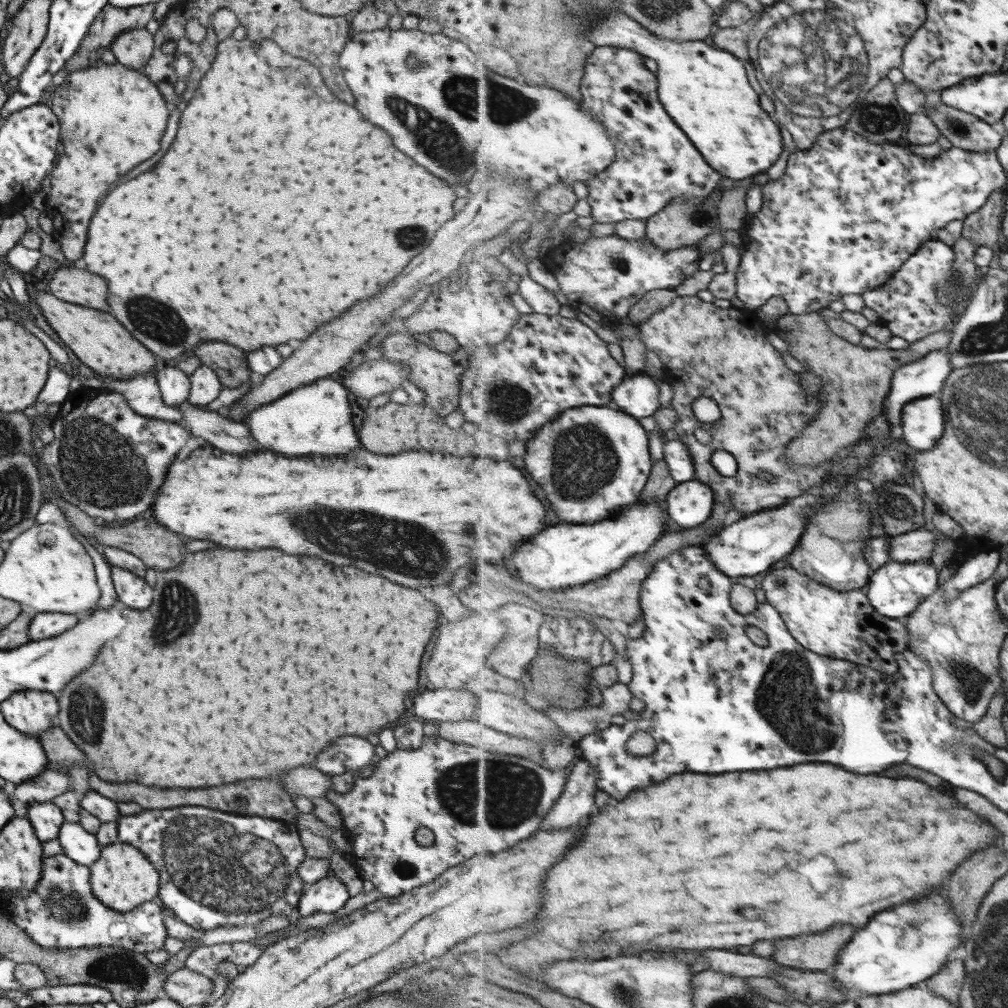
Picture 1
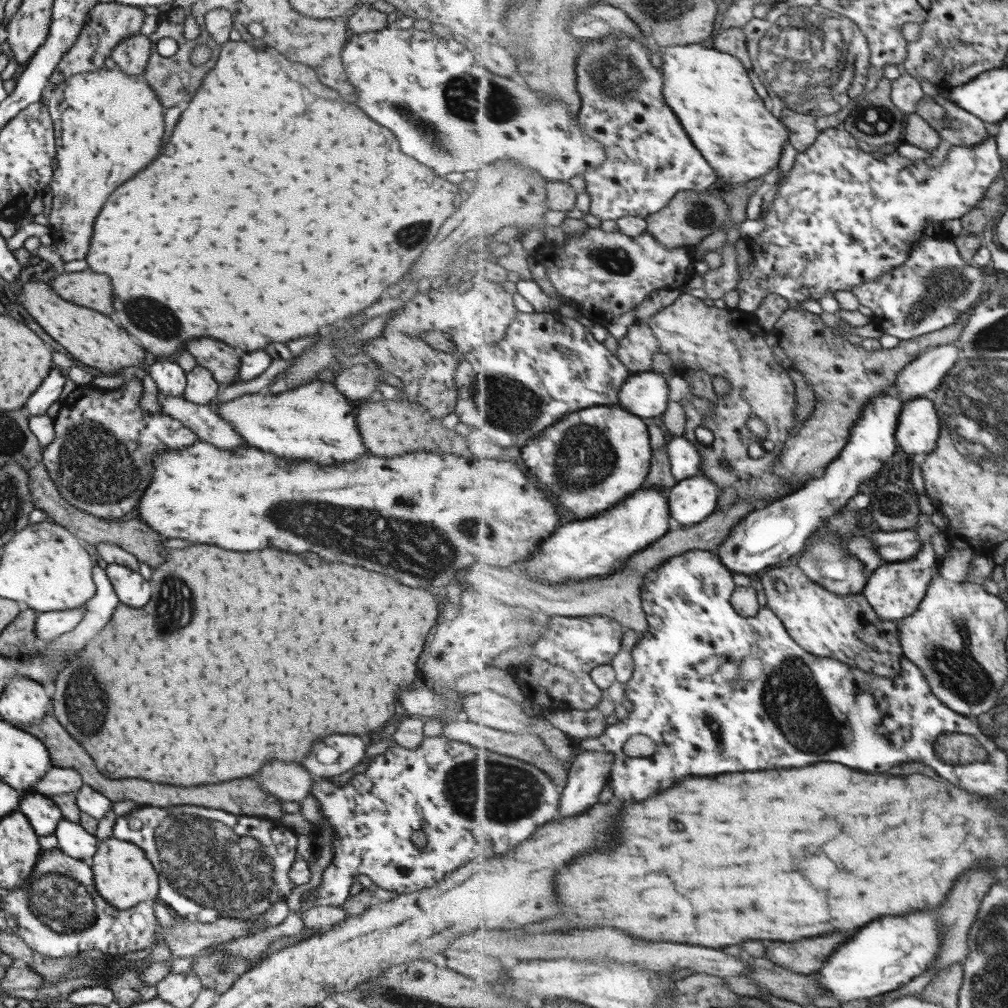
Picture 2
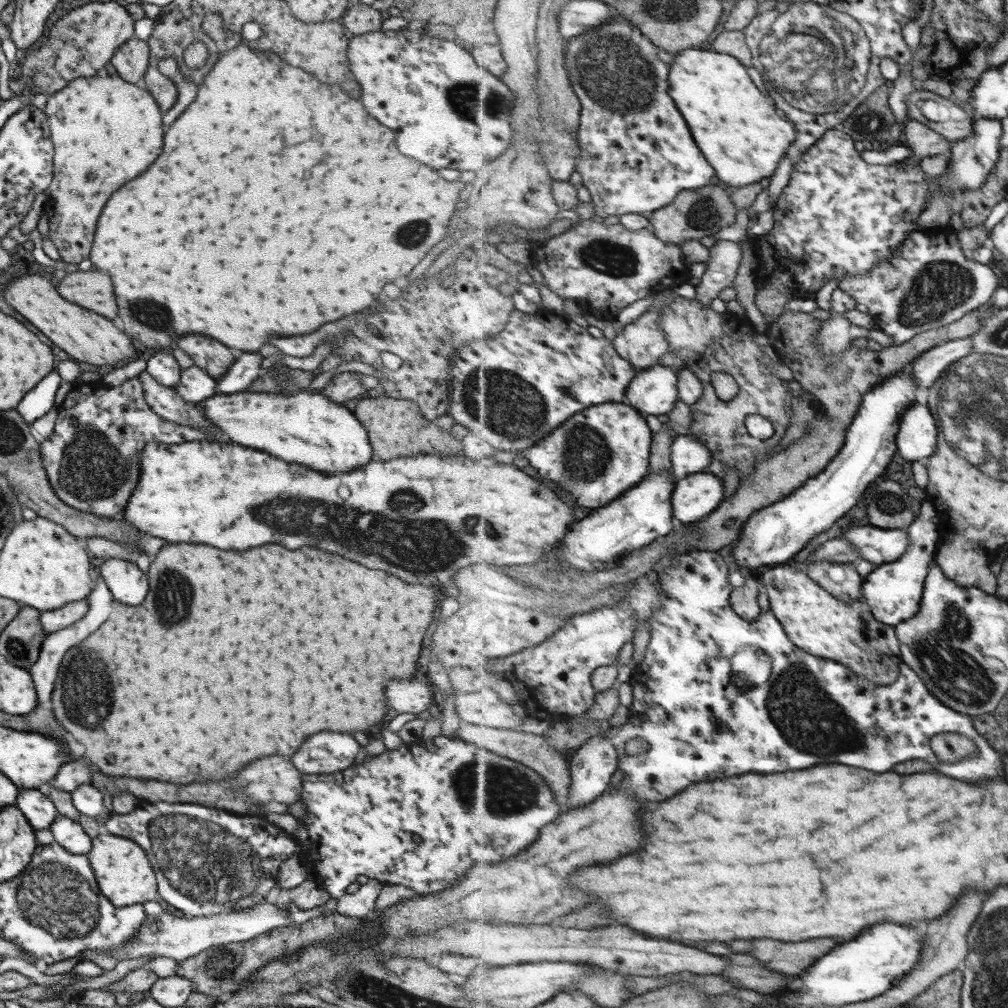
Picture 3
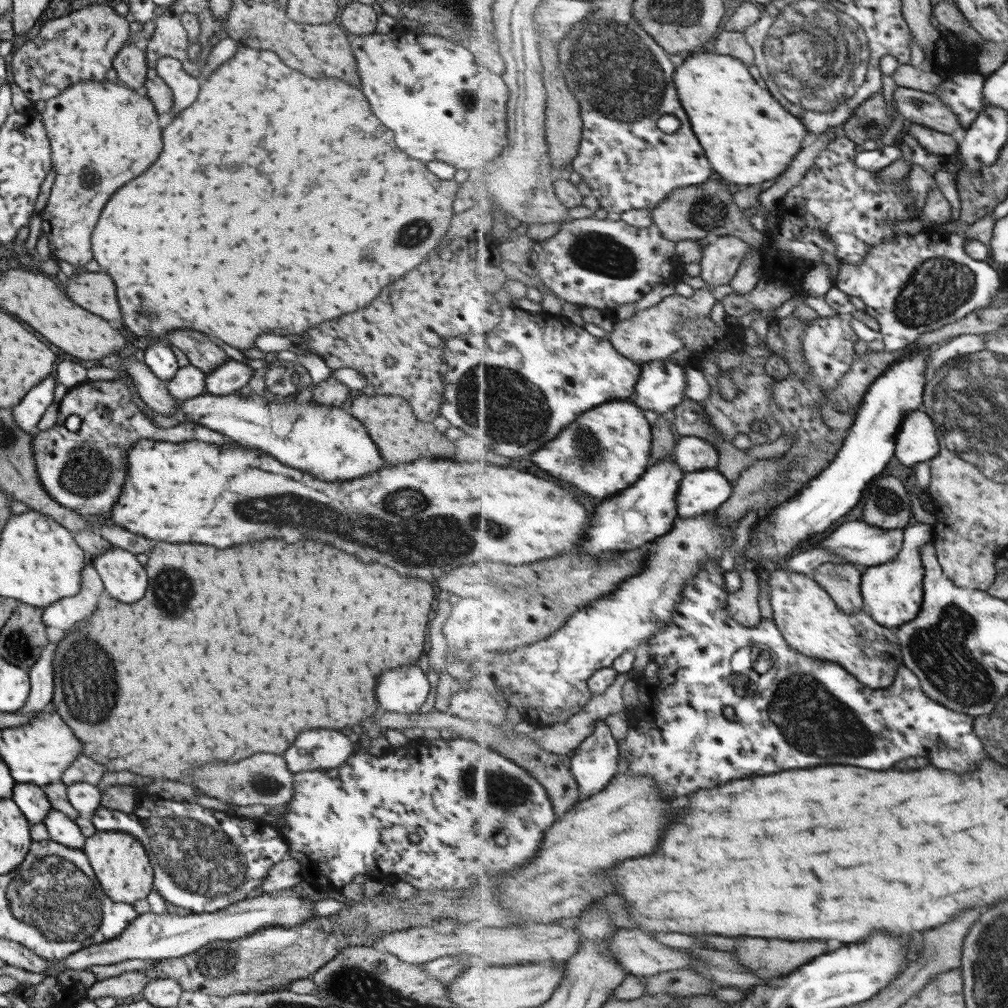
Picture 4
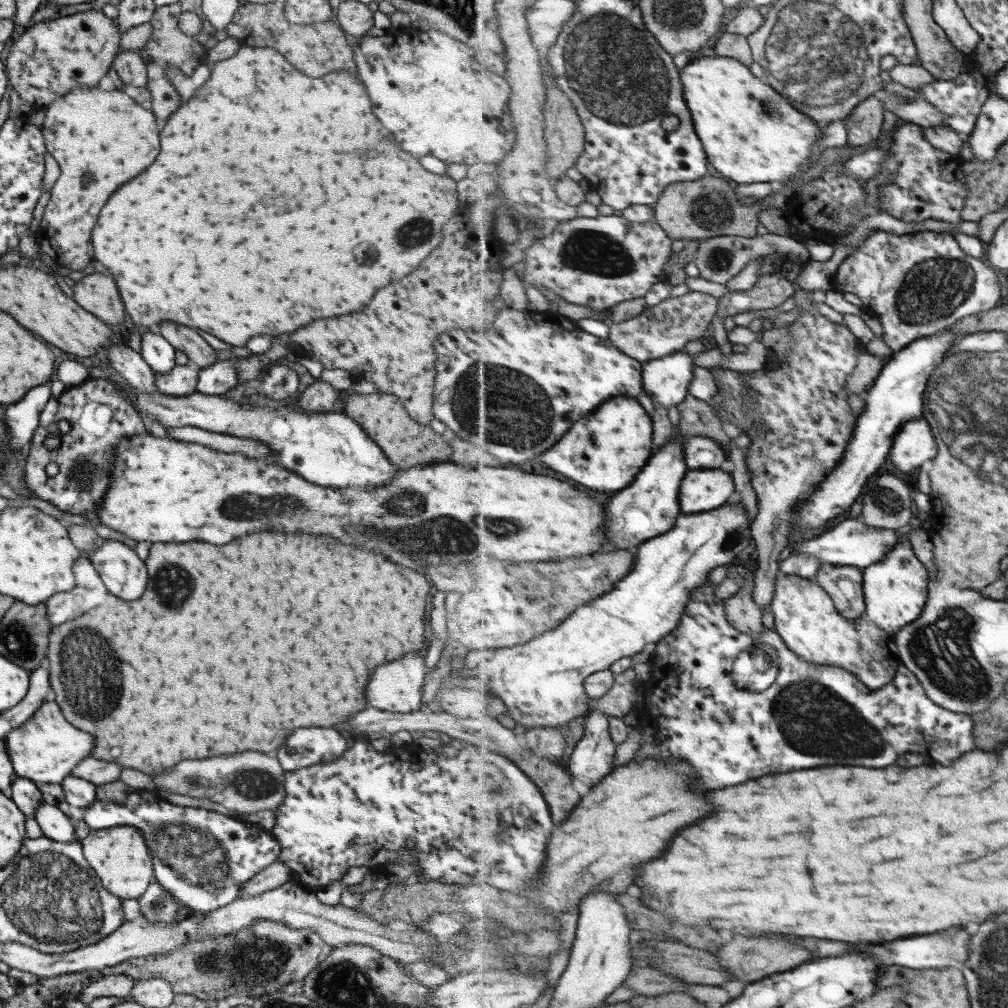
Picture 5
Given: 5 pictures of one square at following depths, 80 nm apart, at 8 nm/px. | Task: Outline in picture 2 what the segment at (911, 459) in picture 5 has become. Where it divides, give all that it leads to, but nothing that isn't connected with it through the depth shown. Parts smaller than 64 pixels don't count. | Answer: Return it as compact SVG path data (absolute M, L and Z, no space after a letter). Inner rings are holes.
M920 397L905 403L897 439L908 454L930 454L938 448L943 427L937 404Z

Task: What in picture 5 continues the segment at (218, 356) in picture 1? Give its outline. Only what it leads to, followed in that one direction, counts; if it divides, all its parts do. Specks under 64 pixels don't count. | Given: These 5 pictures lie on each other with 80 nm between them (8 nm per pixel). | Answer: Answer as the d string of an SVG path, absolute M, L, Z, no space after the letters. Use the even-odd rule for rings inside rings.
M162 322L159 333L175 350L187 355L192 366L203 369L217 362L218 353L214 352L214 348L210 348L208 342L194 330L178 326L174 322Z

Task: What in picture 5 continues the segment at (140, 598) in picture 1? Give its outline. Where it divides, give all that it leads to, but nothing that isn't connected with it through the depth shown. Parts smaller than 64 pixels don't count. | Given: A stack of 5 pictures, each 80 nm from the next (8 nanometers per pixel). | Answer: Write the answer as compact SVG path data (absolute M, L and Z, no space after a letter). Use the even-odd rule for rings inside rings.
M106 539L88 558L109 594L124 601L142 596L148 584L145 562L124 542Z

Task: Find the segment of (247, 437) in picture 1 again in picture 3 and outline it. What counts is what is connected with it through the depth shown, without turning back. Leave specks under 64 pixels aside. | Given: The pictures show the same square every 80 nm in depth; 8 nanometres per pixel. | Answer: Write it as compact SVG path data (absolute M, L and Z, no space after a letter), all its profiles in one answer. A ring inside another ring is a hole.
M146 369L137 377L142 383L145 401L158 416L170 422L205 430L212 441L230 442L224 432L205 418L196 403L184 400L175 389L161 385L146 372Z

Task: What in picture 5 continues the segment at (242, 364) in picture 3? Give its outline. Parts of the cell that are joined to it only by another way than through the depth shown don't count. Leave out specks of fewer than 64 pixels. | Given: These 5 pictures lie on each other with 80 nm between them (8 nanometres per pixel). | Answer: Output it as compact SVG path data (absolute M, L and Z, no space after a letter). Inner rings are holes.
M230 361L216 362L208 368L198 368L198 382L196 388L202 394L222 395L240 384L237 379L236 363Z

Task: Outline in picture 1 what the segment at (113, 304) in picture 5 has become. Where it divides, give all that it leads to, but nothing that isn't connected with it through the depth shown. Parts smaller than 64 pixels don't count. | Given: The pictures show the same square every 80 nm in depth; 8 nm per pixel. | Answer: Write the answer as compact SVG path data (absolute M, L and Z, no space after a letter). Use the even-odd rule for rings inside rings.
M62 266L50 279L50 293L75 305L110 312L110 306L106 302L108 298L106 280L86 270Z

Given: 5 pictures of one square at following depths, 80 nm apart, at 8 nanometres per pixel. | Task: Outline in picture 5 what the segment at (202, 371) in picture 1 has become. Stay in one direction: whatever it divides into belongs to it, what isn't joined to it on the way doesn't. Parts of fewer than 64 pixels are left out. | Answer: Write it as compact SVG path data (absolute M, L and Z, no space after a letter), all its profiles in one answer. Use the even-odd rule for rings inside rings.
M176 365L166 374L155 375L155 385L160 393L168 396L181 397L198 392L198 368L187 365Z

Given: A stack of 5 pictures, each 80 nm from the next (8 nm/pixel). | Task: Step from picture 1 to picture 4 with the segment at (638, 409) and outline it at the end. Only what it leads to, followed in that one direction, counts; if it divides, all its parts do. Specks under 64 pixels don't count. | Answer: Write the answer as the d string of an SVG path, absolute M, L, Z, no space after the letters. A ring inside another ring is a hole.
M666 359L646 363L641 381L637 386L634 402L645 411L656 410L665 413L682 404L688 388L687 366L681 362Z

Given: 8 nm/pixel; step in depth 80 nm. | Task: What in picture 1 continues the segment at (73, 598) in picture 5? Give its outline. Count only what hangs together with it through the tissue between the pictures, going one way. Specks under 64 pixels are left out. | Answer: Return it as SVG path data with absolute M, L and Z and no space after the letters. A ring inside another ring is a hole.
M56 611L37 612L28 627L28 637L31 641L56 637L74 628L80 617L80 614L64 614Z

